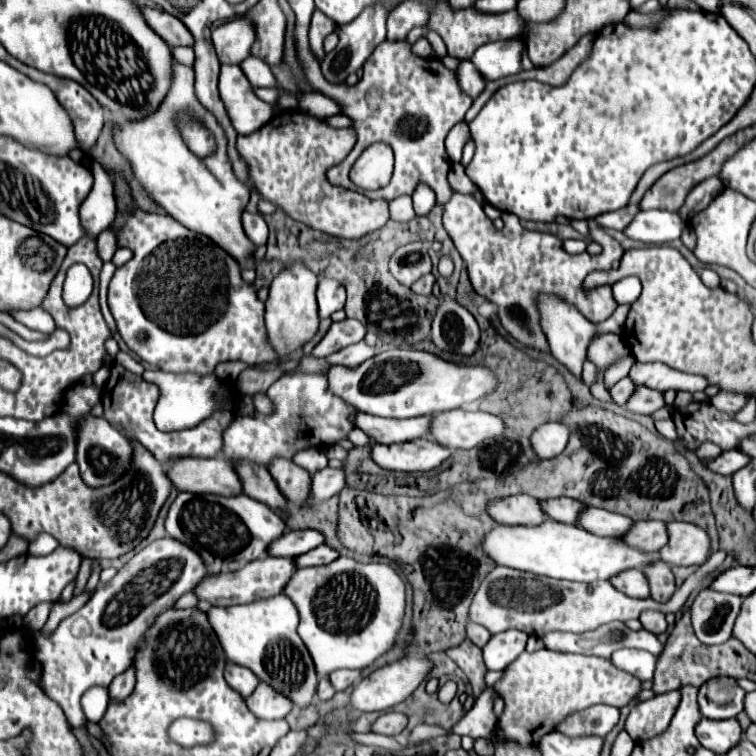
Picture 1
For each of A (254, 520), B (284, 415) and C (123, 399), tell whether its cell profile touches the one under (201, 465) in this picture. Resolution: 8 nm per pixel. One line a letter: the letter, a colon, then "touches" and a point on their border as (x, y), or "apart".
A: touches (210, 493)
B: touches (226, 459)
C: touches (191, 456)

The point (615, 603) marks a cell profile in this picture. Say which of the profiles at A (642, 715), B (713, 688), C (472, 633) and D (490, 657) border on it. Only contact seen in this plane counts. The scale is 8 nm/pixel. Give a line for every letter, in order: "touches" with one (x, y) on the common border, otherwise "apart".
A: apart
B: apart
C: touches (481, 625)
D: touches (511, 628)

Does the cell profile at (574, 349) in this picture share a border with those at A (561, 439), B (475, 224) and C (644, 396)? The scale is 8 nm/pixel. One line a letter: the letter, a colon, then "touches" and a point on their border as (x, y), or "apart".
A: apart
B: touches (568, 304)
C: apart

